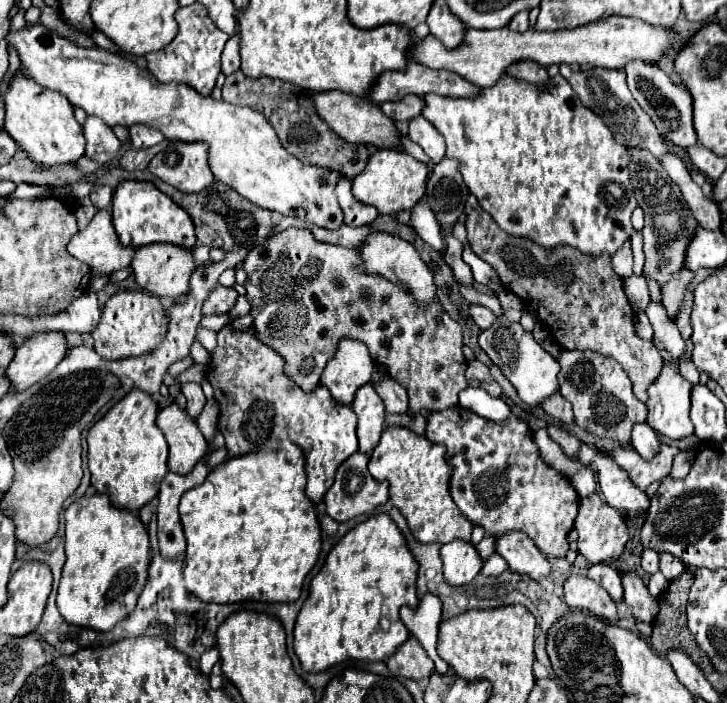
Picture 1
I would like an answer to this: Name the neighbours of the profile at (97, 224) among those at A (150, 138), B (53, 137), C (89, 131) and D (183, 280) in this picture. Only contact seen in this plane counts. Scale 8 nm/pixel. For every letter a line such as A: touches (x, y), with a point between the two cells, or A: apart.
A: apart
B: apart
C: apart
D: touches (133, 257)

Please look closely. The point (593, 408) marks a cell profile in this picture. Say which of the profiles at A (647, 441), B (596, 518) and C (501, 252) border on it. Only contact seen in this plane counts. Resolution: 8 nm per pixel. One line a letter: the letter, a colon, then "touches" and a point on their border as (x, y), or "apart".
A: touches (632, 428)
B: apart
C: touches (617, 362)

